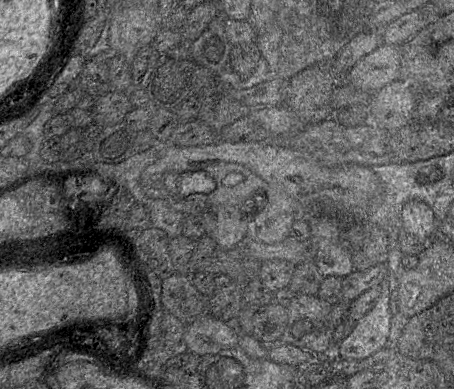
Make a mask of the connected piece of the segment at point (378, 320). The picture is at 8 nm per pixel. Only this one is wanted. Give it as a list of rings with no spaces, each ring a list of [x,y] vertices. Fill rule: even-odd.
[[[390,271],[380,284],[381,295],[374,307],[357,323],[349,336],[334,347],[334,357],[362,361],[389,345],[392,315],[389,308]]]

